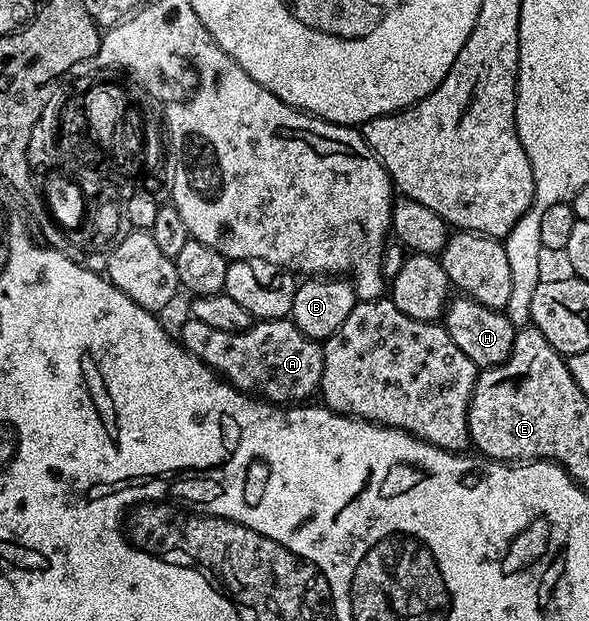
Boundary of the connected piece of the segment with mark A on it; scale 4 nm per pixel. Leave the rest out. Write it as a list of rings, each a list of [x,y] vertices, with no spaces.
[[[189,317],[187,321],[188,323],[181,328],[180,334],[178,333],[180,345],[185,346],[191,352],[192,357],[202,360],[237,390],[251,392],[263,401],[277,404],[300,404],[311,399],[308,397],[319,391],[324,363],[324,347],[317,339],[307,338],[292,323],[291,317],[256,320],[246,332],[221,332],[219,328],[210,328],[210,324],[202,324],[202,320],[193,317]]]

